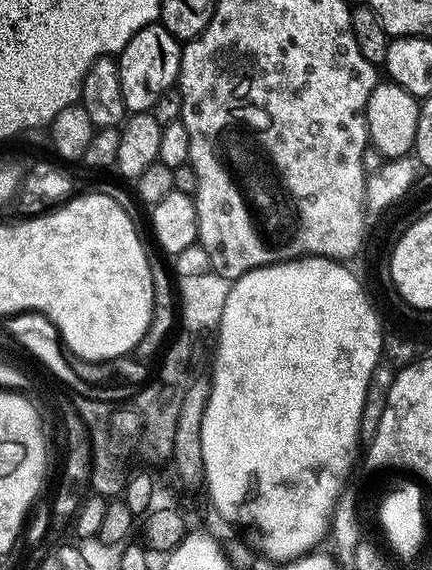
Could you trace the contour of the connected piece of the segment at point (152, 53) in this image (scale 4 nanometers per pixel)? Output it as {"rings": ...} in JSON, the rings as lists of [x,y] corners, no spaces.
{"rings":[[[155,22],[144,26],[130,39],[128,46],[124,46],[124,50],[116,56],[120,90],[127,113],[150,112],[156,98],[175,87],[181,57],[182,44],[175,36],[168,34],[168,30],[162,27],[161,23]]]}

